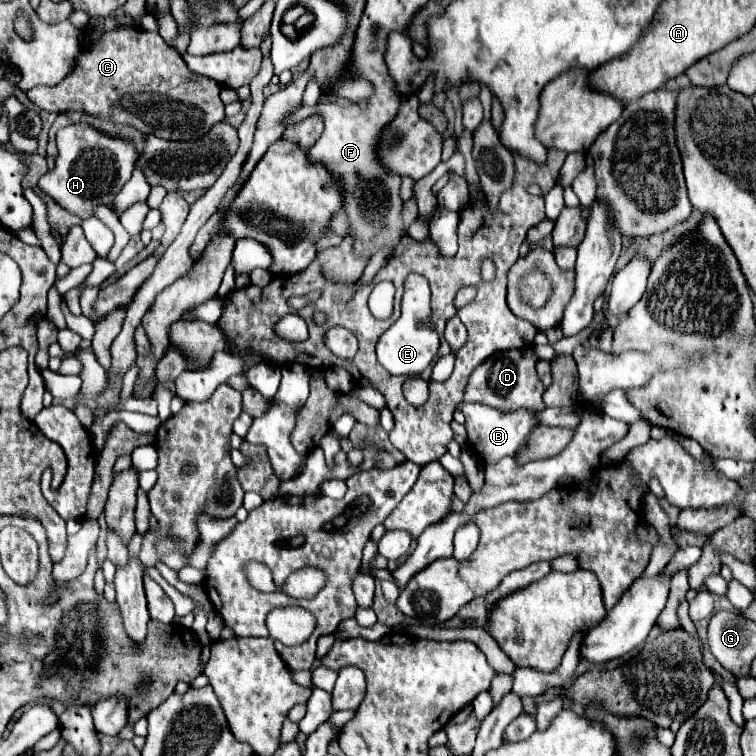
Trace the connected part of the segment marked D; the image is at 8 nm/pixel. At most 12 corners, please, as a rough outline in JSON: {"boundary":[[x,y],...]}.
{"boundary":[[533,347],[493,353],[463,403],[543,411]]}

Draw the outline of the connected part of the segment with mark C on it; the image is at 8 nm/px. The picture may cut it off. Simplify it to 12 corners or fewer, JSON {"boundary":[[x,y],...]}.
{"boundary":[[159,33],[83,45],[37,107],[93,111],[189,141],[223,113]]}

